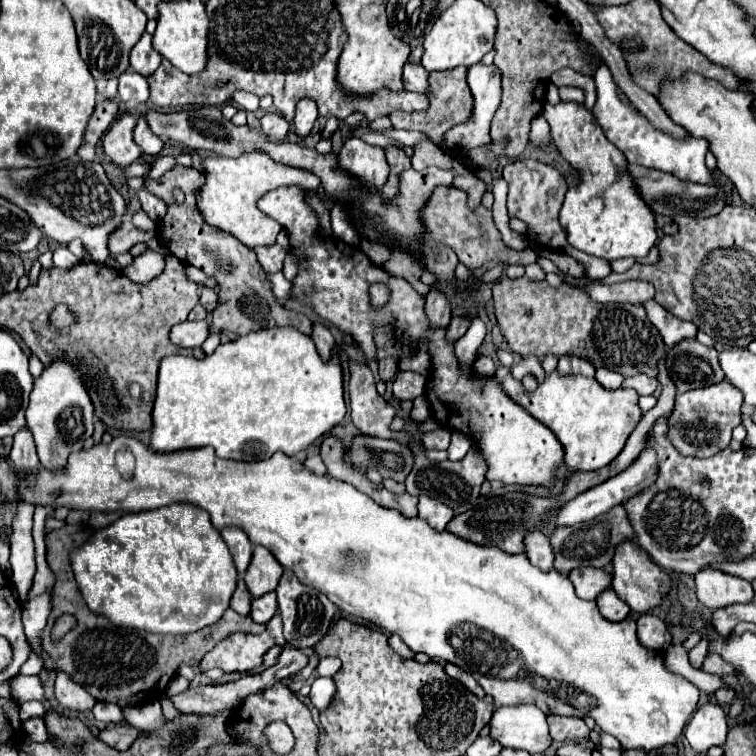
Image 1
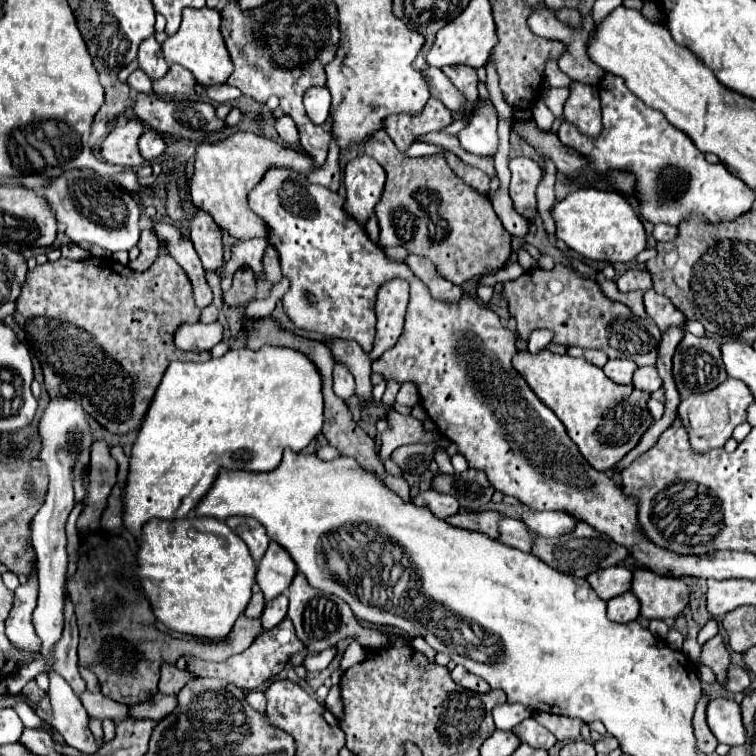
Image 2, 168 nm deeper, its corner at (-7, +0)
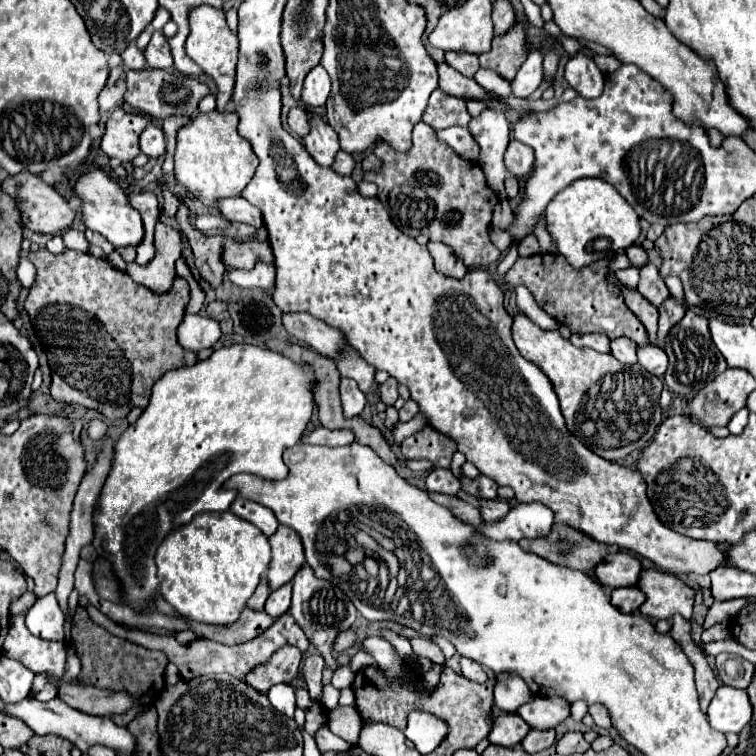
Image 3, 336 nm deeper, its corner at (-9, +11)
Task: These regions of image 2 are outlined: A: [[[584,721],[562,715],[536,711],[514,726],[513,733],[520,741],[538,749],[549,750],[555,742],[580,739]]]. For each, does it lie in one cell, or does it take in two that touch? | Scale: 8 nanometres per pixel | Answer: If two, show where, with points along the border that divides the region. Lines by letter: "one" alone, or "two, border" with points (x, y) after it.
A: two, border (533, 715), (545, 727), (557, 740)

